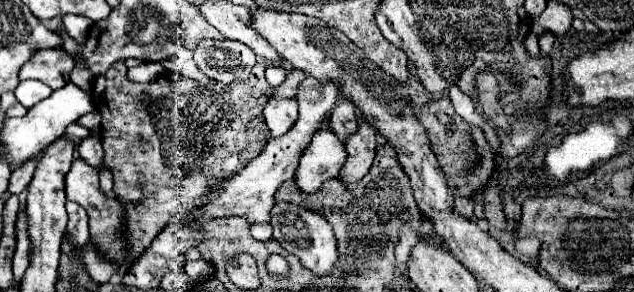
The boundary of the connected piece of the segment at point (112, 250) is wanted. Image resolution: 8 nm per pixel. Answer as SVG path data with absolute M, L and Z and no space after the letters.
M75 159L67 177L65 177L65 193L67 199L79 203L87 215L89 215L89 233L91 233L91 241L93 245L105 253L105 257L115 259L115 261L123 261L127 257L127 243L121 237L121 227L123 227L123 207L121 203L113 197L113 195L105 195L99 189L99 175L97 171L87 165L81 159Z

